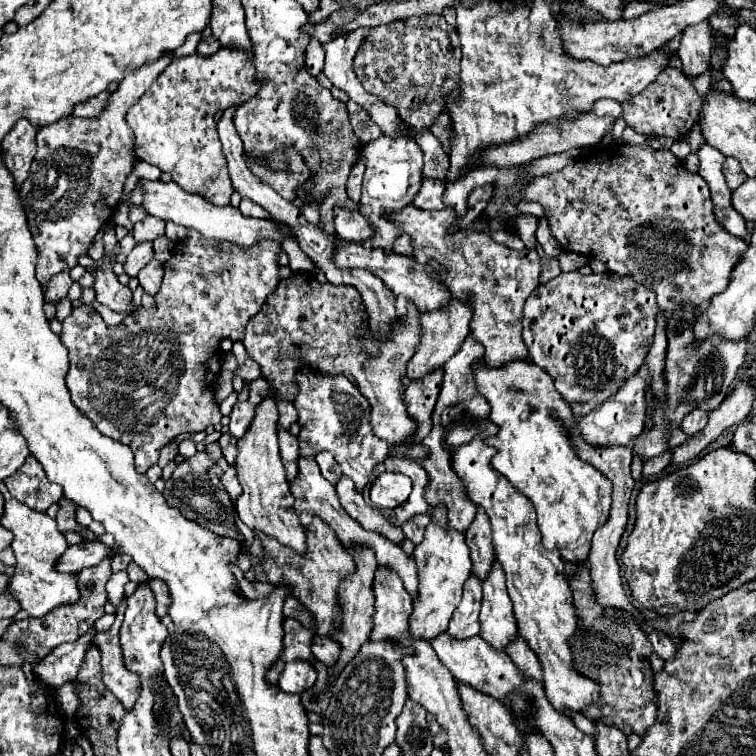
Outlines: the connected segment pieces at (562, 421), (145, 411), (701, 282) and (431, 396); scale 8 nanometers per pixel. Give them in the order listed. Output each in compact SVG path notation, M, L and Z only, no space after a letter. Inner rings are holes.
M480 359L472 371L478 391L492 405L490 421L498 425L498 433L484 439L496 449L492 467L534 503L544 547L556 547L566 561L586 561L594 531L610 515L610 483L578 457L570 437L570 425L576 423L572 409L556 391L552 377L532 361L488 367Z
M188 231L188 237L176 245L174 249L174 257L168 259L168 263L164 263L164 279L162 279L162 287L160 291L156 293L156 309L144 309L140 307L136 313L128 315L120 325L106 325L104 319L100 317L100 313L88 305L82 305L78 309L74 309L66 319L64 319L64 329L62 329L62 343L68 347L70 351L70 371L66 375L66 385L72 393L72 403L86 415L90 417L90 421L96 425L96 429L106 435L106 437L112 437L116 441L126 441L126 445L132 447L134 451L134 459L136 459L136 469L138 473L146 473L152 465L158 463L158 453L160 449L170 443L176 435L180 433L198 433L198 431L204 431L208 425L218 425L222 415L218 411L218 405L214 401L214 379L216 375L220 373L220 353L218 353L218 341L228 337L232 341L242 341L244 339L244 327L248 323L250 317L254 317L260 307L264 305L266 297L276 289L280 277L278 277L278 253L280 253L280 245L278 243L272 243L272 241L262 241L254 247L248 247L248 249L242 249L242 247L234 247L230 243L220 243L220 241L214 241L214 239L204 239L200 233L196 231Z
M608 145L590 155L580 155L562 171L548 177L536 177L522 193L524 201L538 201L548 209L548 225L564 251L574 251L586 257L600 259L608 271L632 275L638 283L652 287L658 297L658 307L664 319L672 319L676 307L702 309L712 295L728 285L728 275L746 251L746 241L728 235L720 227L710 199L708 183L690 173L672 151L652 149L650 145Z
M442 369L408 385L408 389L404 393L404 403L406 403L408 415L416 421L416 431L412 433L408 443L392 445L392 449L390 449L392 455L408 457L406 455L408 449L416 443L422 443L422 439L432 431L432 419L430 417L434 413L434 405L436 405L438 393L440 393L440 383L442 383Z

